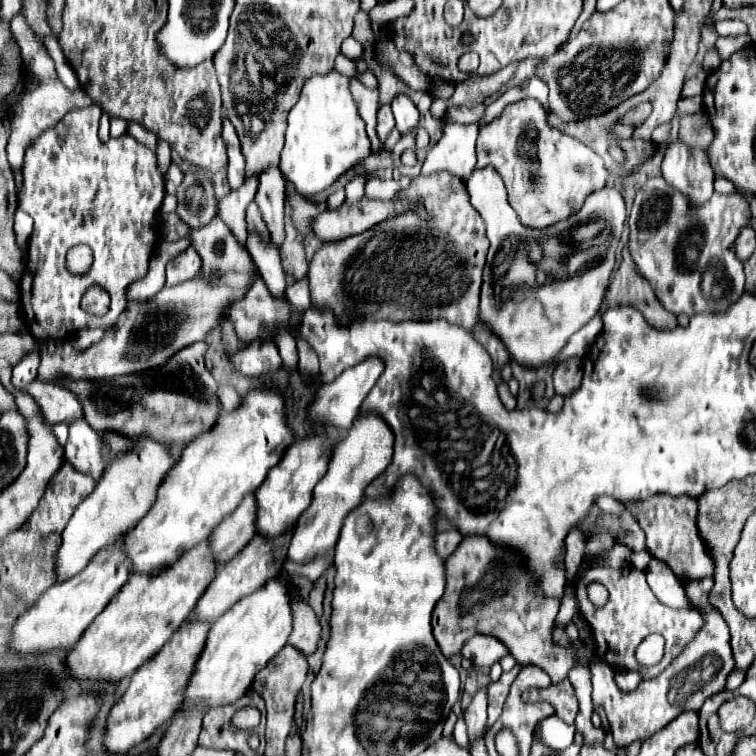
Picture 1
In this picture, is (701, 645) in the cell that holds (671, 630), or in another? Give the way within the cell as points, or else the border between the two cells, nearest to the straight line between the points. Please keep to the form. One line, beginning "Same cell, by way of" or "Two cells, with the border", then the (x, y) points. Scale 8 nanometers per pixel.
Two cells, with the border (672, 662), (677, 660), (681, 653), (684, 653), (685, 647), (703, 628), (704, 619), (700, 614)

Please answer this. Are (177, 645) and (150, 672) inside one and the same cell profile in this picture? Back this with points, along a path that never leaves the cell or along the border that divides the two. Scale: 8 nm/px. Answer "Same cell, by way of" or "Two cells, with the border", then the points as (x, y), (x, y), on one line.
Same cell, by way of (169, 659)

